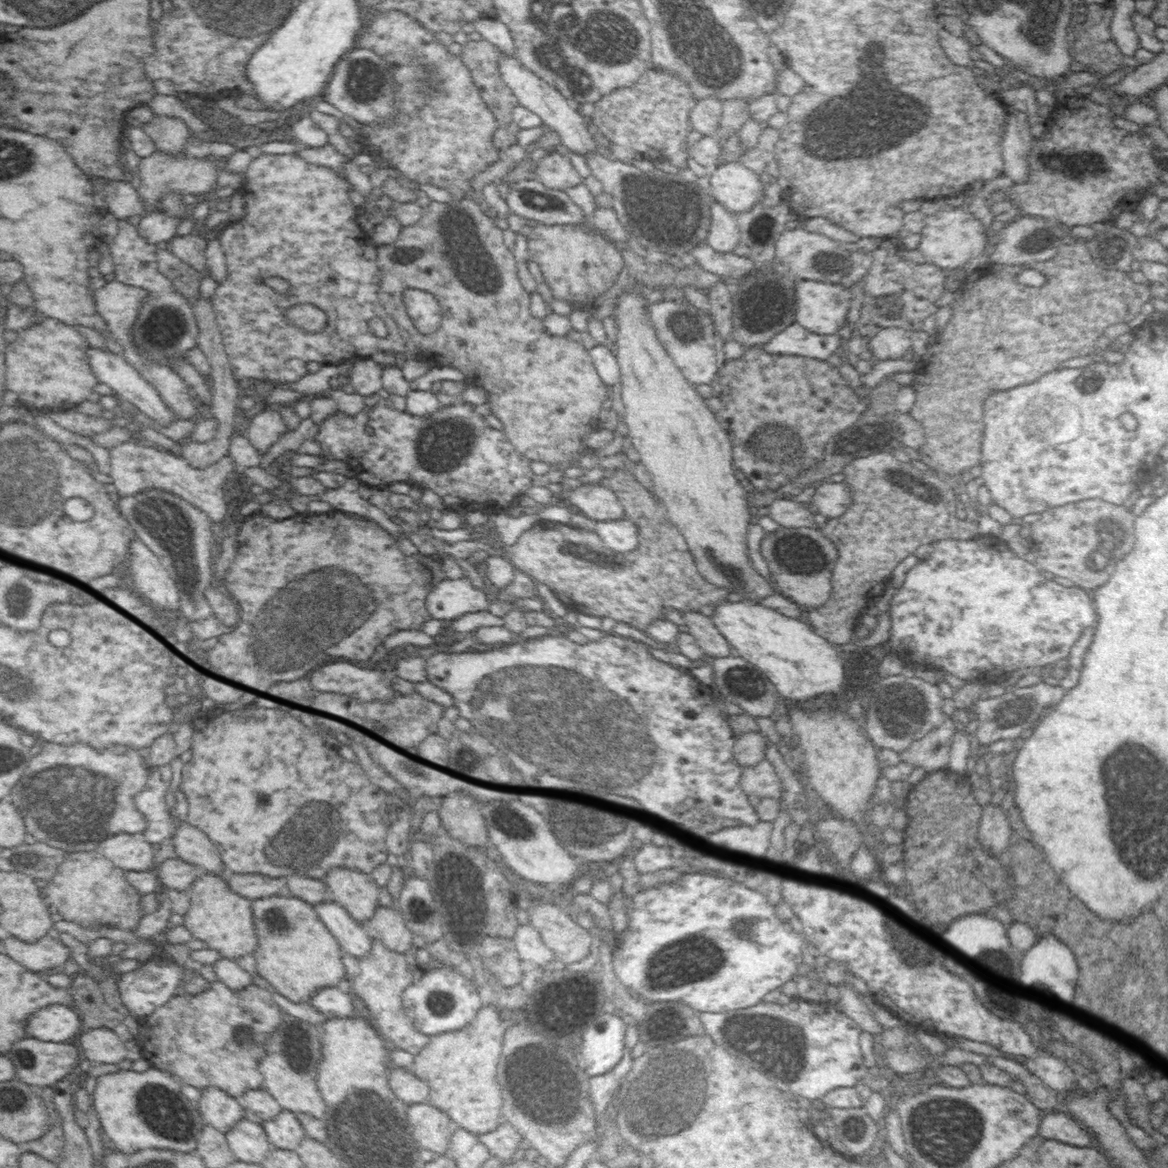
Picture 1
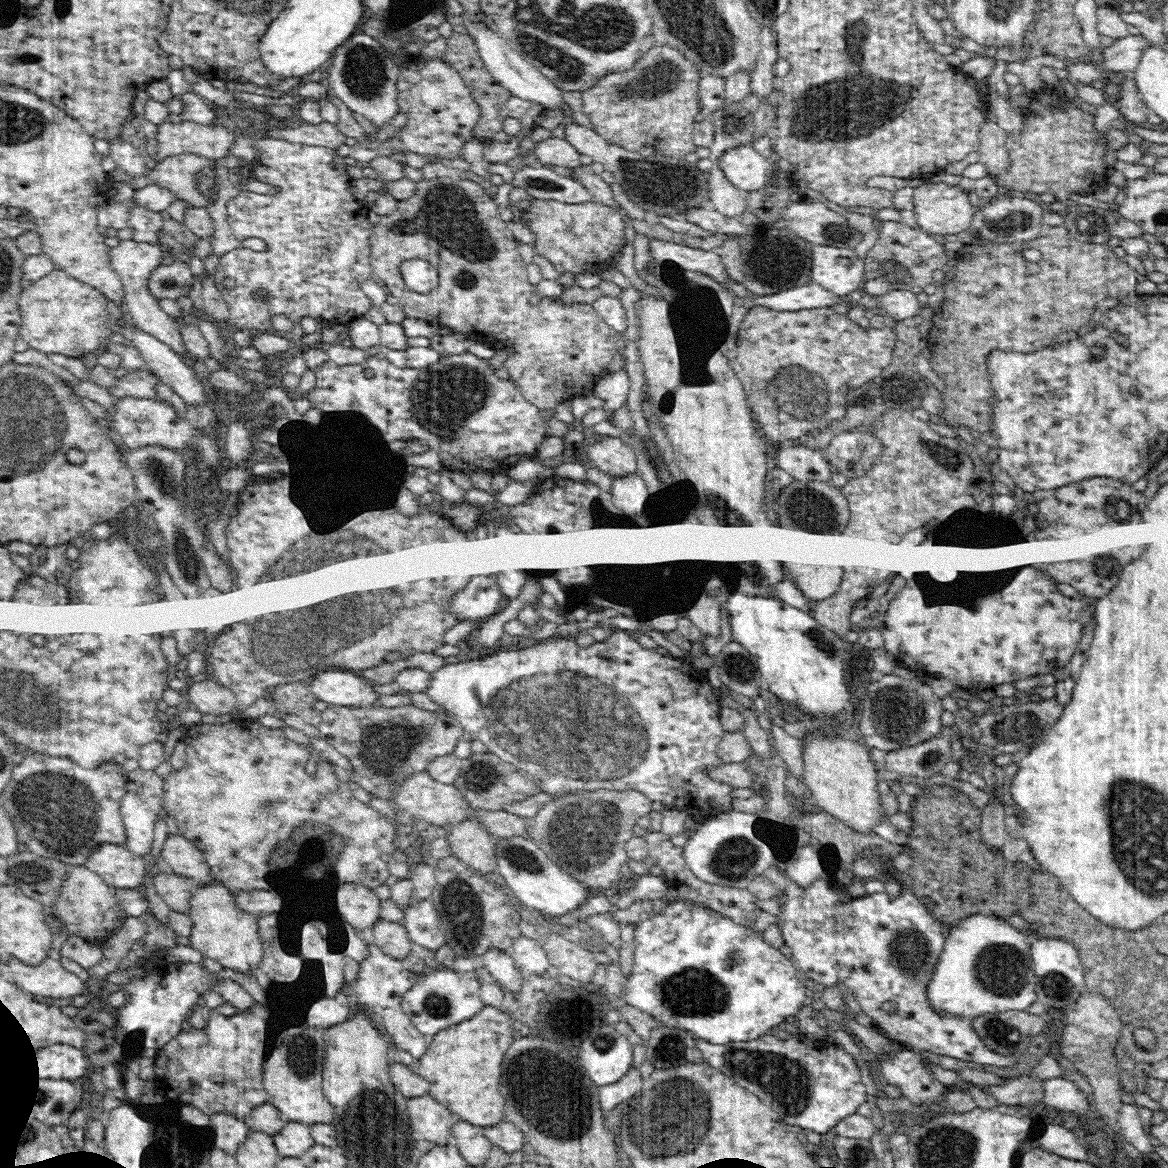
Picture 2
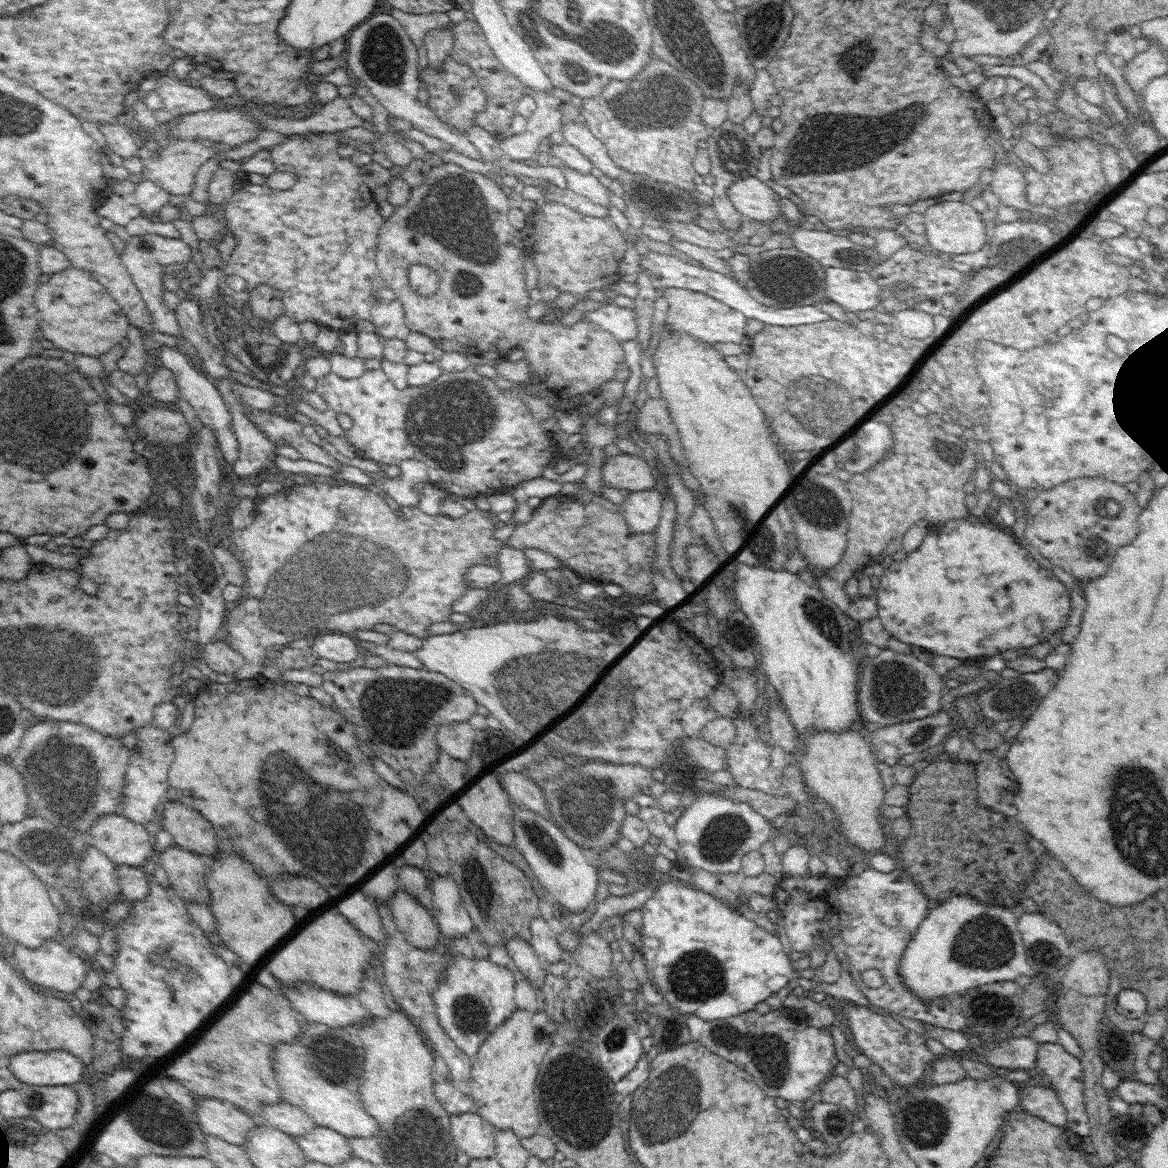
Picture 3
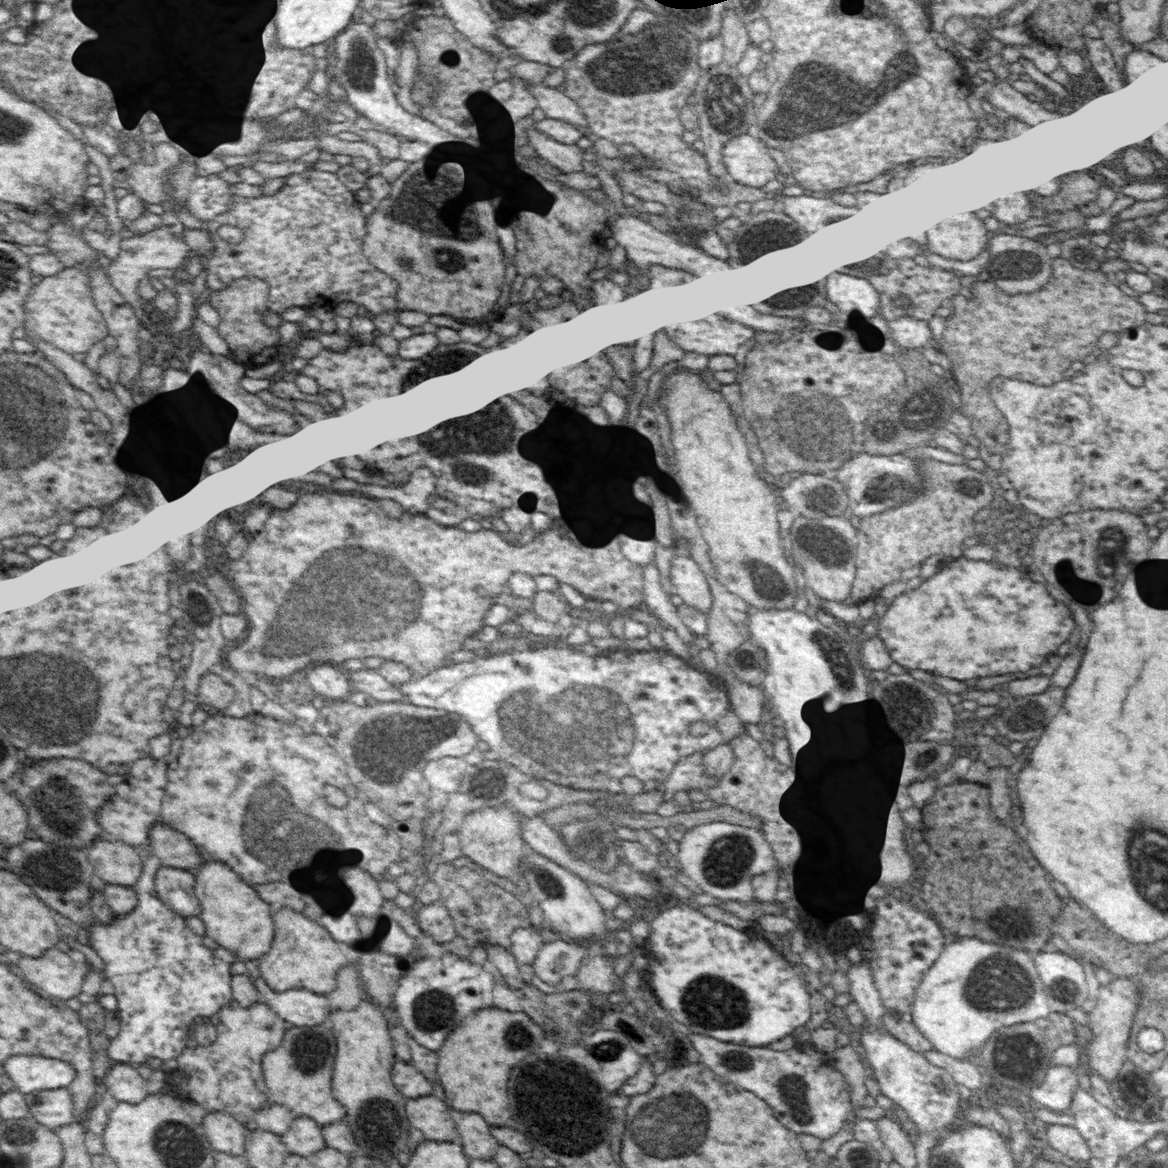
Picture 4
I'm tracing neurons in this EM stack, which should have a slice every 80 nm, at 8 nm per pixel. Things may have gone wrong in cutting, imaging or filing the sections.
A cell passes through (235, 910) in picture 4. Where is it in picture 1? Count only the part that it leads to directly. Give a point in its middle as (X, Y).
(225, 920)

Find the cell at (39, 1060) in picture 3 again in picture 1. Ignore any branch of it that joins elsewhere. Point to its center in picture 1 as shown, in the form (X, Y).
(54, 1024)

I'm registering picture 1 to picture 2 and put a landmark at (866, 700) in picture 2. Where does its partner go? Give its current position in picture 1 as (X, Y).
(872, 698)

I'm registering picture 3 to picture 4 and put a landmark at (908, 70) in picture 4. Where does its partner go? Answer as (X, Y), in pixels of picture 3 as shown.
(921, 108)

